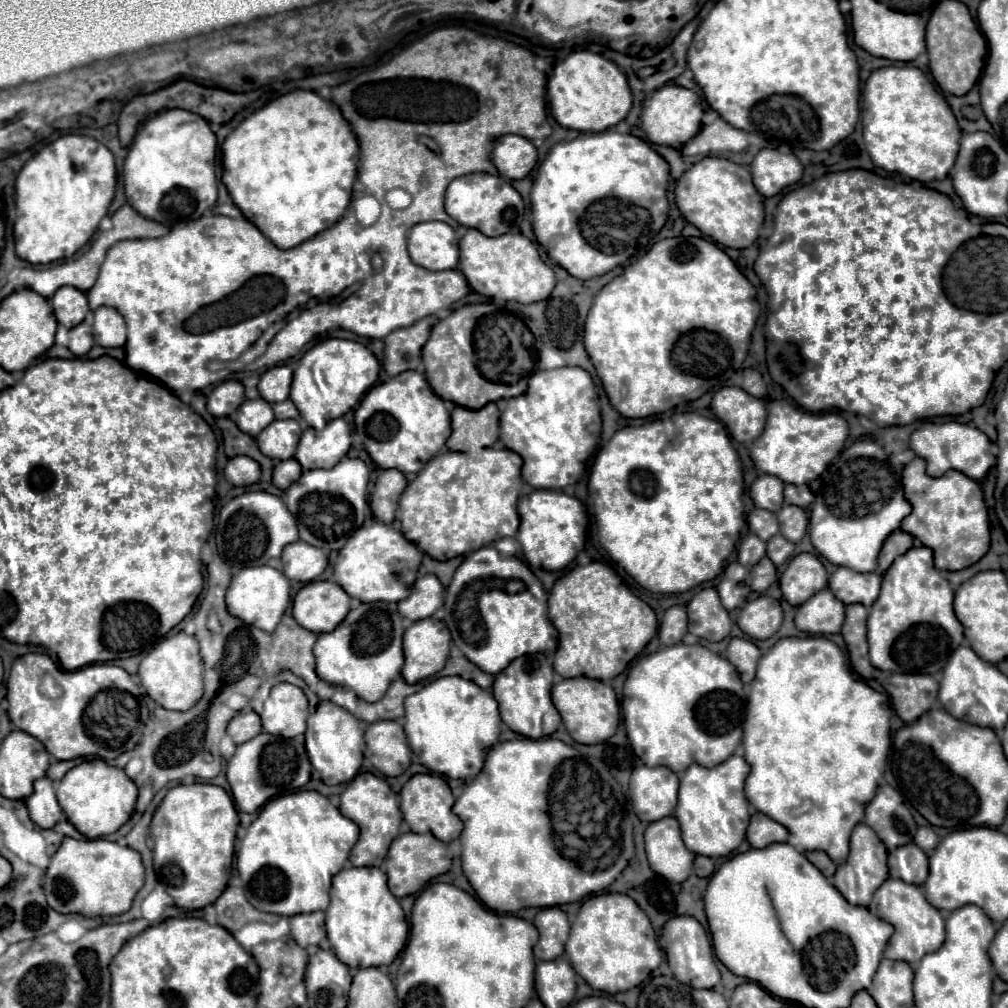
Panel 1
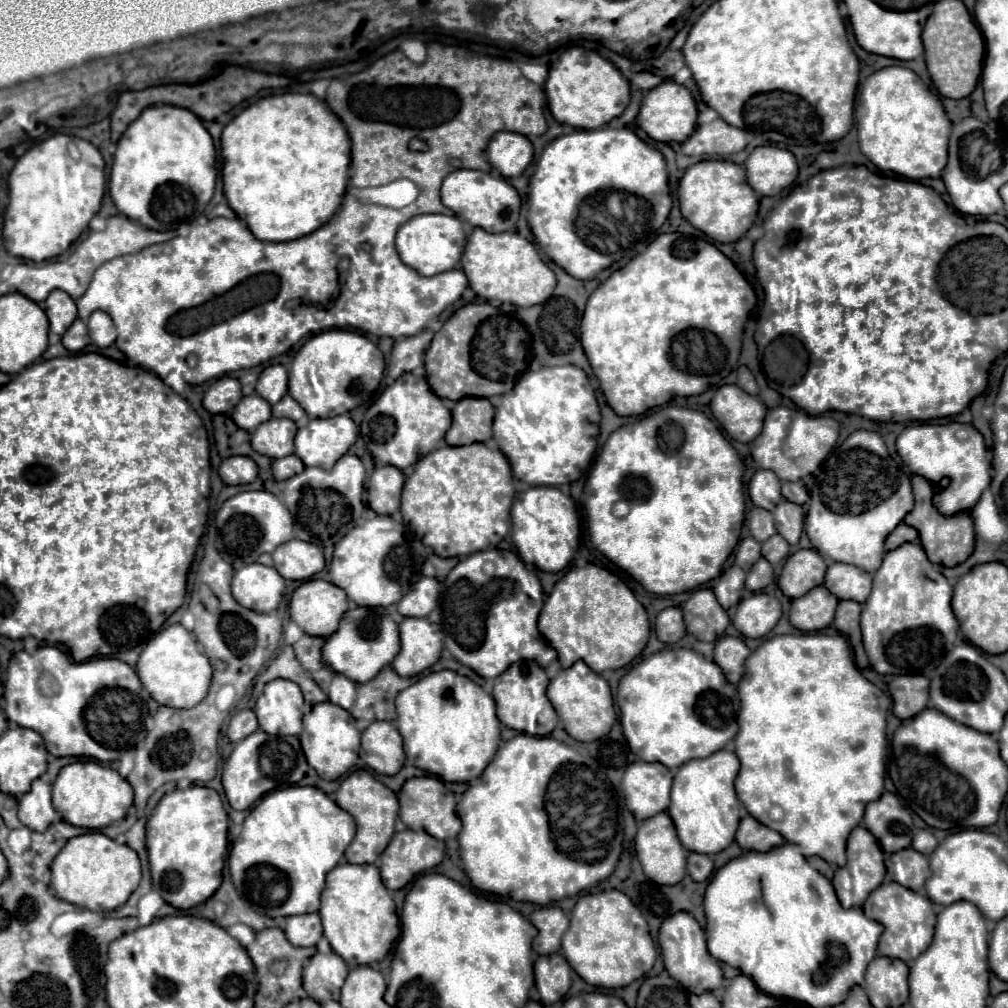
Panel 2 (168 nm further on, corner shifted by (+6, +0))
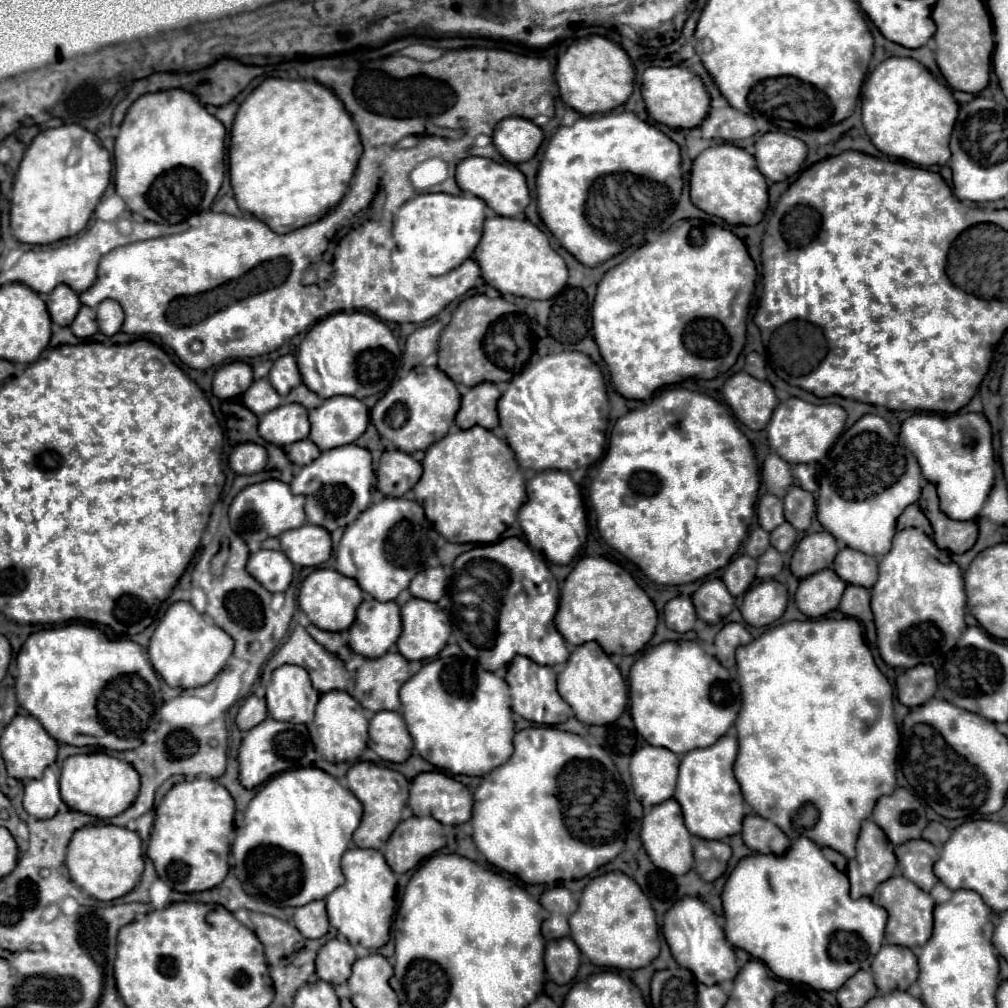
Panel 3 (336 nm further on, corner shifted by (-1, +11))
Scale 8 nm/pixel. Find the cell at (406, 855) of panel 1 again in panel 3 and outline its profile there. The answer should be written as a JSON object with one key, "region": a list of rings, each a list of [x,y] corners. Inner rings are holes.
{"region":[[[410,817],[394,829],[384,857],[394,873],[406,873],[444,845],[446,837],[440,821],[434,817]]]}

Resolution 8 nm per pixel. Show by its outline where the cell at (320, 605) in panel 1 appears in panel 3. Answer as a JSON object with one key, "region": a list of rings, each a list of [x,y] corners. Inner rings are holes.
{"region":[[[314,569],[302,583],[298,593],[298,605],[308,615],[308,619],[324,631],[346,631],[354,617],[356,607],[362,603],[362,589],[356,585],[356,579],[344,577],[334,569]]]}

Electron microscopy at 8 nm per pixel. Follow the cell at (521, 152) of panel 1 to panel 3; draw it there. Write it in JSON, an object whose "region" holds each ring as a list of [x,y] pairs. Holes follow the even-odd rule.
{"region":[[[508,117],[496,125],[492,141],[506,161],[524,163],[536,155],[542,143],[542,129],[528,119]]]}

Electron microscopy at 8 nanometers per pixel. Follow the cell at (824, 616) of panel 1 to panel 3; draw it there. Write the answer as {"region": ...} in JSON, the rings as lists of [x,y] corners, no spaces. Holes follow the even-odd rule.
{"region":[[[824,569],[800,581],[796,591],[796,605],[808,617],[822,617],[828,611],[834,611],[840,603],[840,597],[846,589],[846,583],[836,577],[832,569]]]}

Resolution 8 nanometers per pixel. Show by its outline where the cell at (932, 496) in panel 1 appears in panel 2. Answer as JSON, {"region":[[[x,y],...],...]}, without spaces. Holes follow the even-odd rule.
{"region":[[[913,476],[911,484],[913,484],[913,494],[915,494],[915,508],[909,512],[909,516],[905,516],[905,522],[919,530],[921,546],[925,548],[929,560],[933,564],[943,564],[943,566],[957,566],[965,562],[971,556],[973,546],[975,546],[975,532],[973,532],[973,522],[969,514],[967,512],[957,514],[957,516],[939,514],[931,502],[933,486],[921,476]]]}

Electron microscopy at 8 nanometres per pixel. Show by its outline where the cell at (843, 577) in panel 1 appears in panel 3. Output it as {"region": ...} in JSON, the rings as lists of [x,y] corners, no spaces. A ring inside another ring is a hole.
{"region":[[[846,547],[836,555],[834,571],[848,585],[860,585],[872,589],[878,577],[878,563],[874,557]]]}

